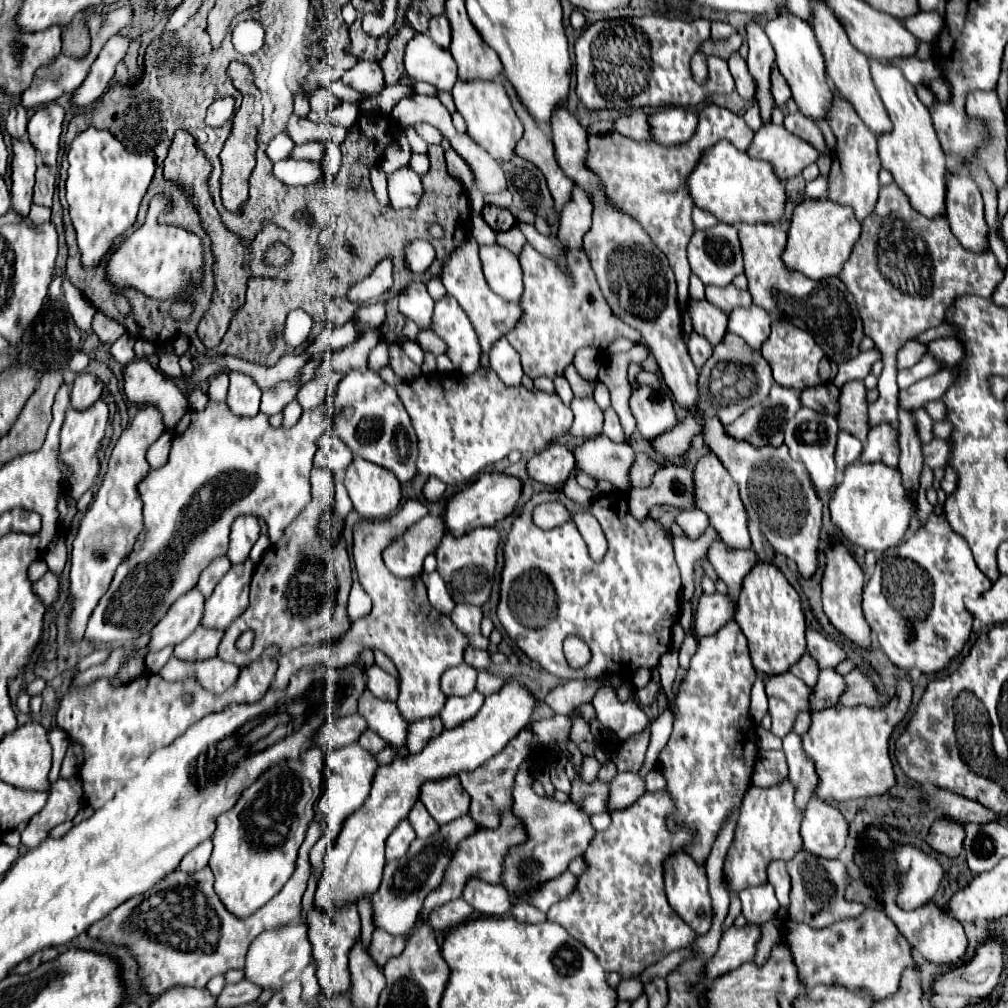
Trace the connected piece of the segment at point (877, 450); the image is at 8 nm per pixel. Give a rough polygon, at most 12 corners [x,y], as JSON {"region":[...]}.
{"region":[[874,425],[862,463],[898,465],[896,425]]}

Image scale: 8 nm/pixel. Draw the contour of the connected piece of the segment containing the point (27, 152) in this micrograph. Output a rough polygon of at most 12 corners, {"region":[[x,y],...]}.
{"region":[[24,137],[12,157],[12,209],[32,205],[38,153]]}

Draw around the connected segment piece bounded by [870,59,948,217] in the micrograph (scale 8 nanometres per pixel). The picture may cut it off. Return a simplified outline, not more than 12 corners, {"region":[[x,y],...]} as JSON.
{"region":[[870,59],[892,121],[878,155],[912,207],[946,213],[946,153],[904,73]]}

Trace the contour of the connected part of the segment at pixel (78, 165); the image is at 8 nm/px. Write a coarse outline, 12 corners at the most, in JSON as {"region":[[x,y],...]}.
{"region":[[110,131],[72,141],[66,199],[94,267],[134,225],[156,165]]}

